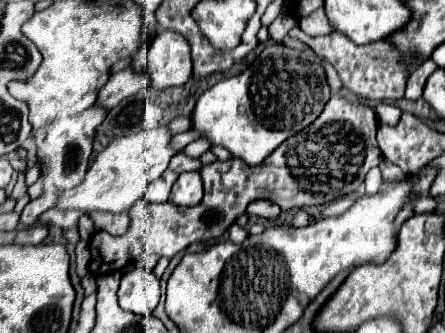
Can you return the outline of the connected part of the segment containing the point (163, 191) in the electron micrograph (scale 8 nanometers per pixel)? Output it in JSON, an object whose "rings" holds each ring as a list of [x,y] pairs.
{"rings":[[[168,169],[160,179],[156,179],[154,183],[150,183],[148,193],[146,193],[146,199],[150,203],[164,203],[164,201],[168,201],[170,189],[172,189],[176,177],[178,177],[178,173],[174,173],[174,171]]]}

